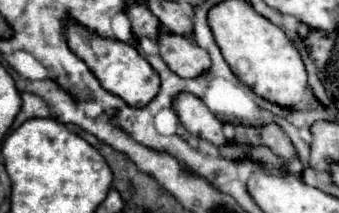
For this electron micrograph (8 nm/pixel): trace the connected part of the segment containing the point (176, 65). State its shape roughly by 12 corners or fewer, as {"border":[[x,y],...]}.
{"border":[[162,28],[156,44],[166,66],[182,78],[210,66],[208,52]]}

